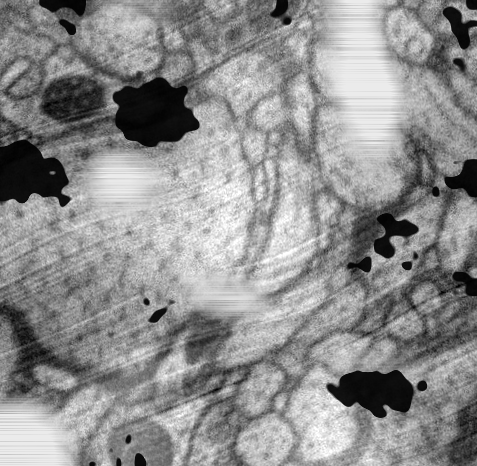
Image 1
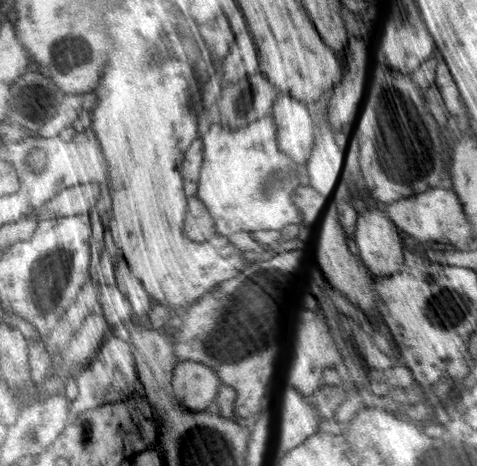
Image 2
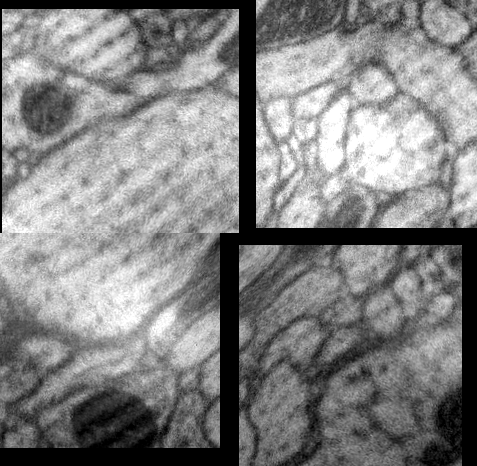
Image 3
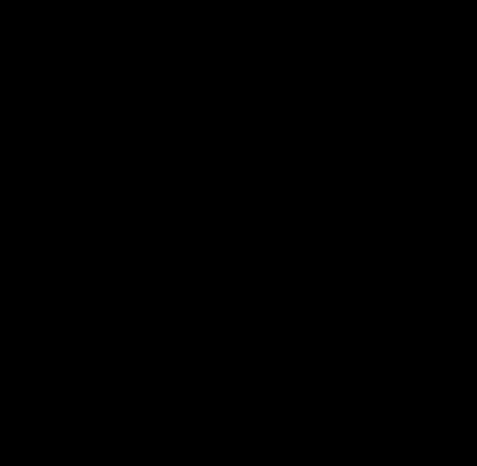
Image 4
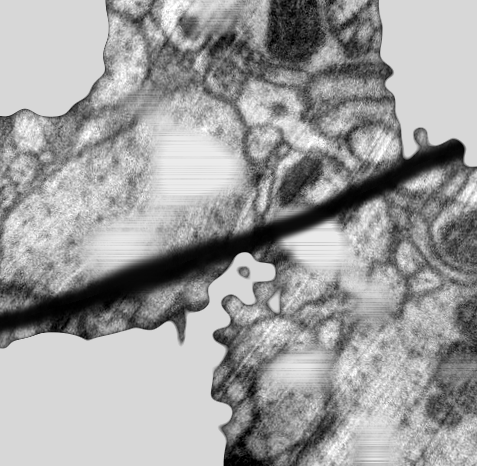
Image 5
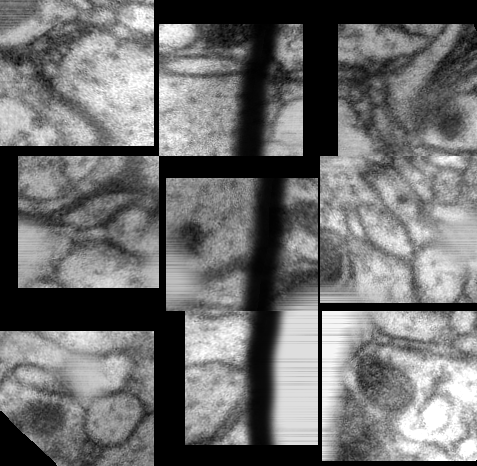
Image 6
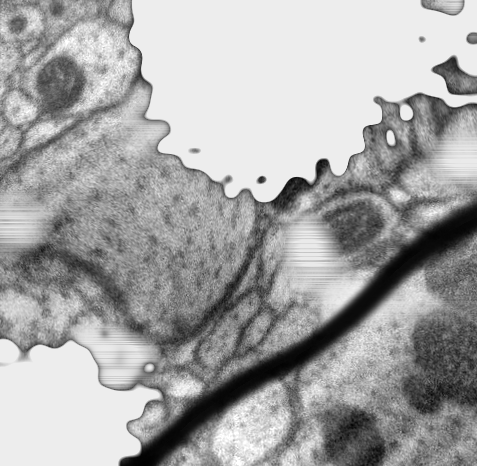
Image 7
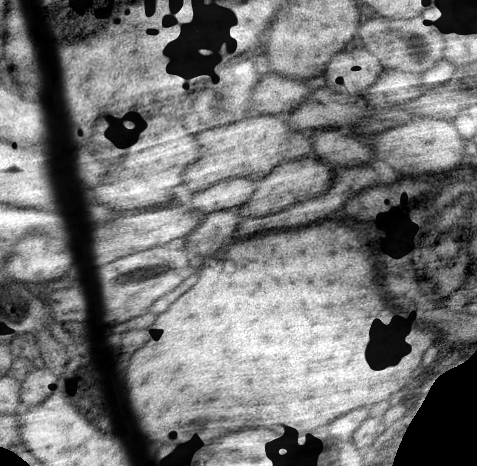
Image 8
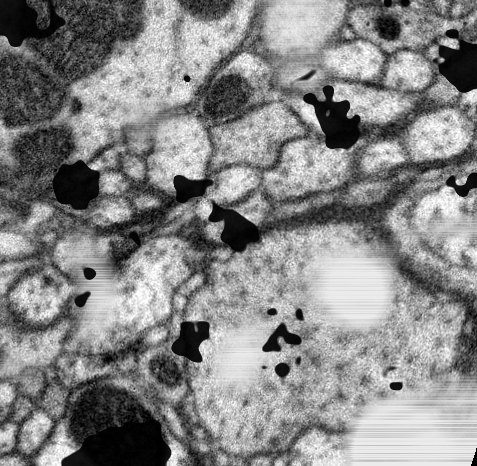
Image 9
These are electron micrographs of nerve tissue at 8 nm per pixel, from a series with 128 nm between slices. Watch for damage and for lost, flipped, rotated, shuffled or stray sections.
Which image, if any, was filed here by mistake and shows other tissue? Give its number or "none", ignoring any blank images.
2

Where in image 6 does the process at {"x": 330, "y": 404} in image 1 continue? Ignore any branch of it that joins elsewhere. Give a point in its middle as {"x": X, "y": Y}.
{"x": 196, "y": 402}

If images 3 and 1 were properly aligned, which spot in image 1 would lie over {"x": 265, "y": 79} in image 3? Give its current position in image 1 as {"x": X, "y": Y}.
{"x": 239, "y": 85}

